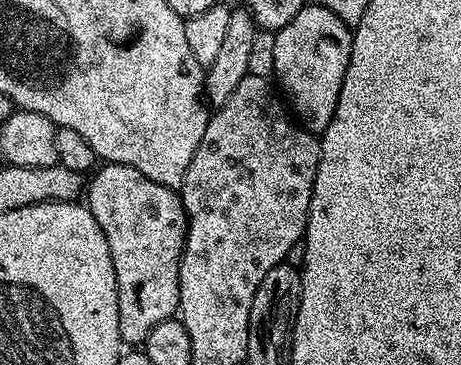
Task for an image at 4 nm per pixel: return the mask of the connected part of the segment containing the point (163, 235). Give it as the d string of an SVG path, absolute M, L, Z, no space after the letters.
M109 162L91 175L86 186L86 205L94 220L98 220L98 228L102 228L110 248L118 288L121 339L125 343L143 344L155 326L173 317L180 309L180 257L184 255L184 241L188 238L188 213L184 211L184 199L169 186L154 184L154 180L142 176L138 168Z

